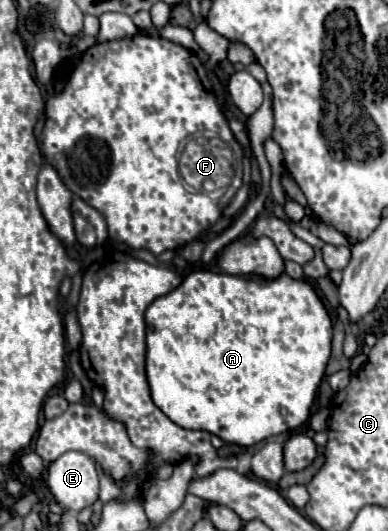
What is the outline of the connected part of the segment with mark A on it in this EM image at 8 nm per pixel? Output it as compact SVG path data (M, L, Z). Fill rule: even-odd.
M193 271L183 279L183 283L173 289L173 293L157 297L149 309L145 311L145 323L147 323L147 379L151 387L151 397L155 405L177 425L185 429L203 429L217 437L221 437L227 443L237 443L243 447L251 447L271 435L287 433L291 429L297 429L303 425L311 415L311 405L315 401L317 387L323 379L325 365L328 364L331 355L333 337L333 323L331 317L315 293L313 285L301 279L291 279L287 273L281 273L275 279L265 277L239 277L239 275L227 275L217 271Z

